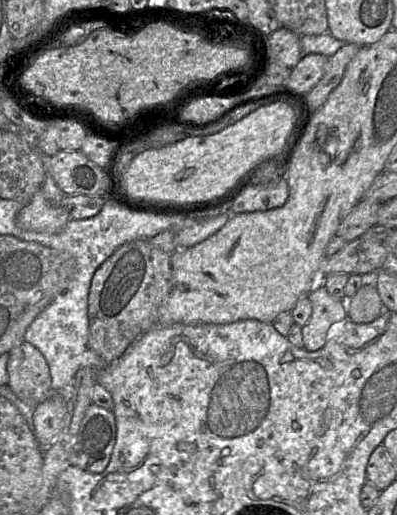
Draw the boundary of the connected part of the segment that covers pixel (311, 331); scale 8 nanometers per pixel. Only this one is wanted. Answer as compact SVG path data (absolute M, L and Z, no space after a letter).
M317 282L307 296L312 303L312 314L302 326L303 348L316 351L327 342L330 327L346 320L347 302L331 296L322 282Z

